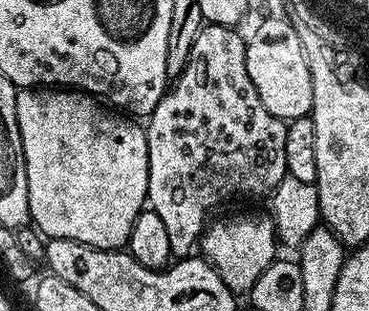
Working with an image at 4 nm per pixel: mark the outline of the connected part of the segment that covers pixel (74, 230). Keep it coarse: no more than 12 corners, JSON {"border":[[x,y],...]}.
{"border":[[75,88],[16,91],[28,212],[127,247],[146,206],[139,121]]}

